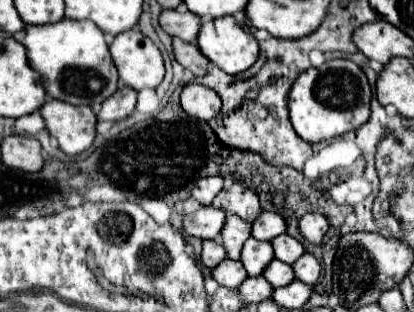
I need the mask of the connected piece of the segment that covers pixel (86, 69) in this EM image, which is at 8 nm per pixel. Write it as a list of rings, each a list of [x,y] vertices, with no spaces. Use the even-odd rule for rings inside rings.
[[[62,18],[54,24],[26,26],[22,44],[28,50],[30,66],[40,74],[46,92],[56,100],[98,108],[118,88],[118,68],[110,56],[104,32],[94,22]]]

